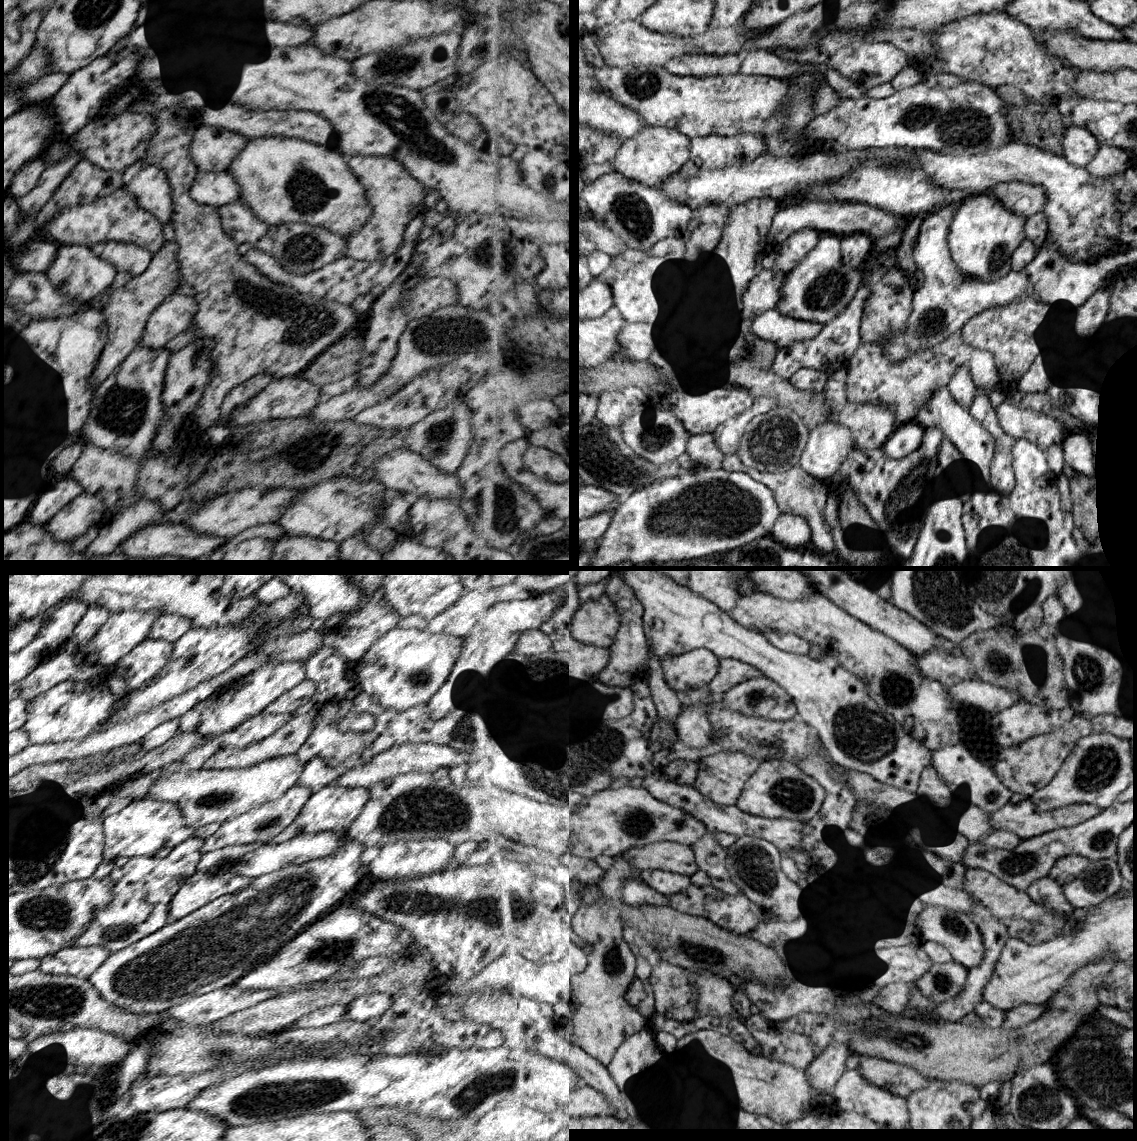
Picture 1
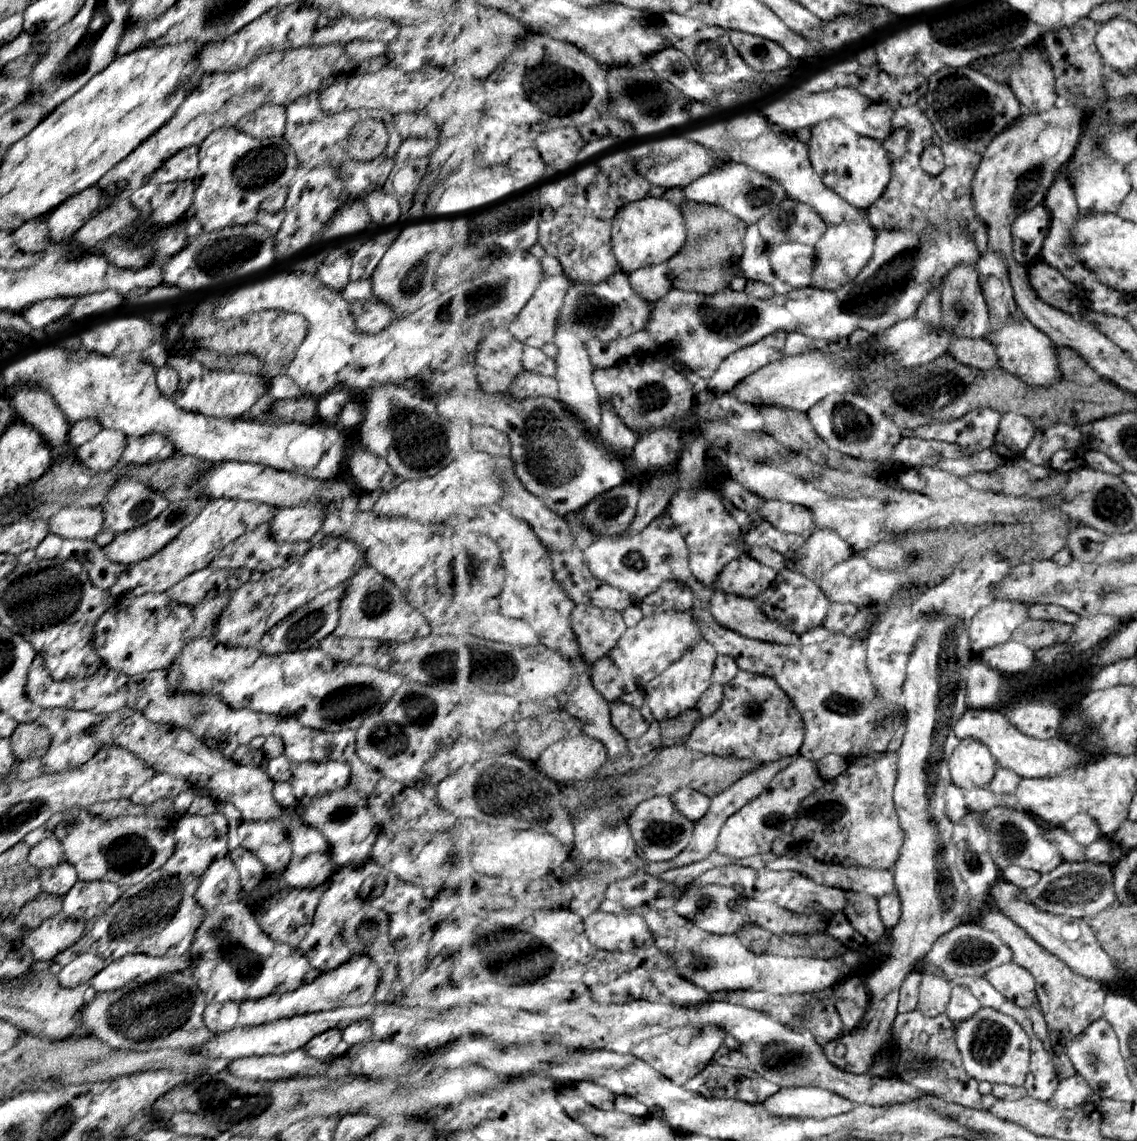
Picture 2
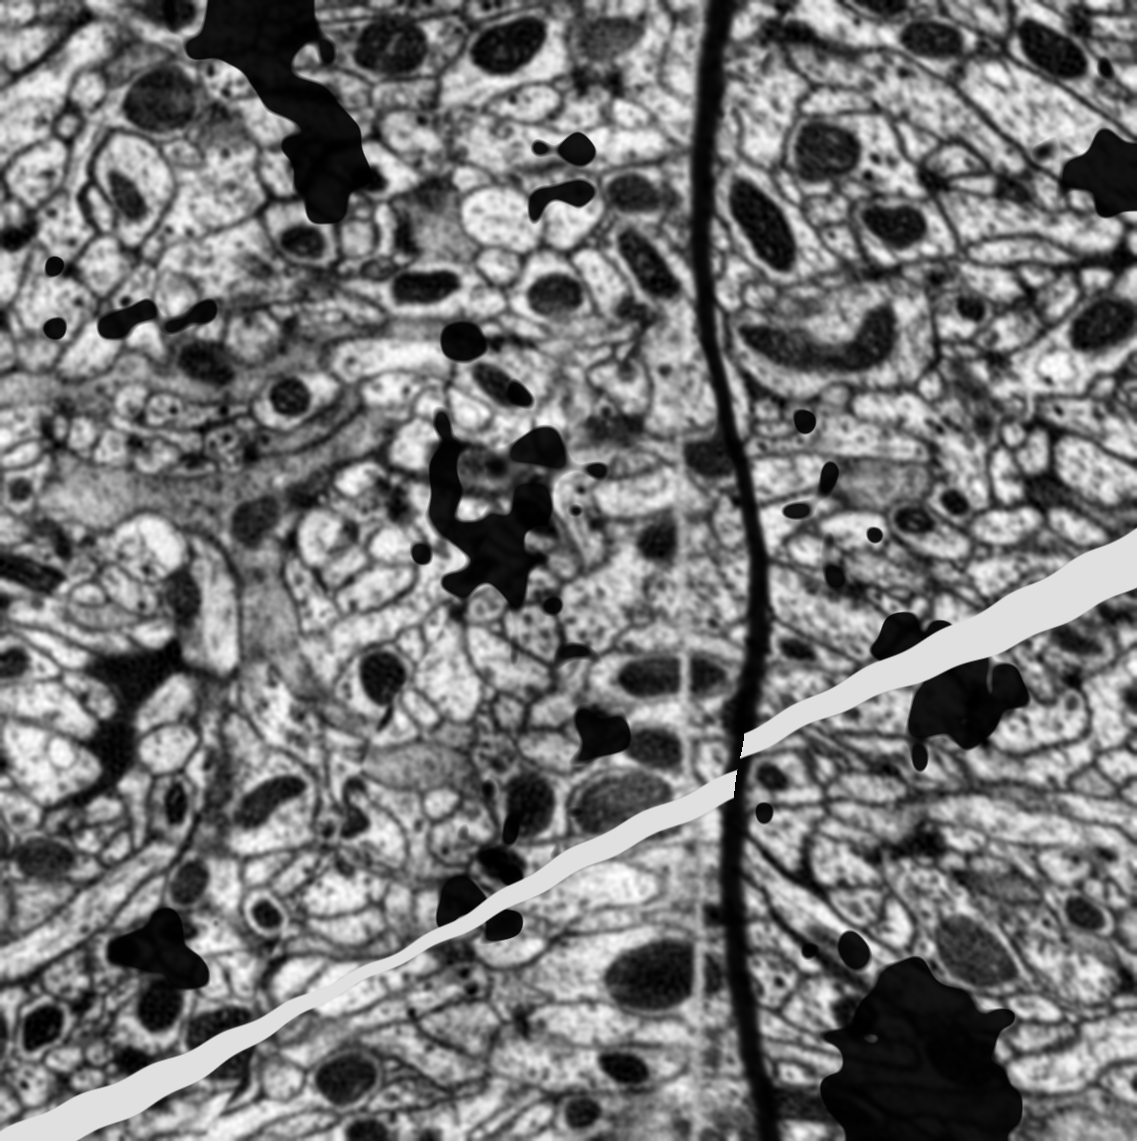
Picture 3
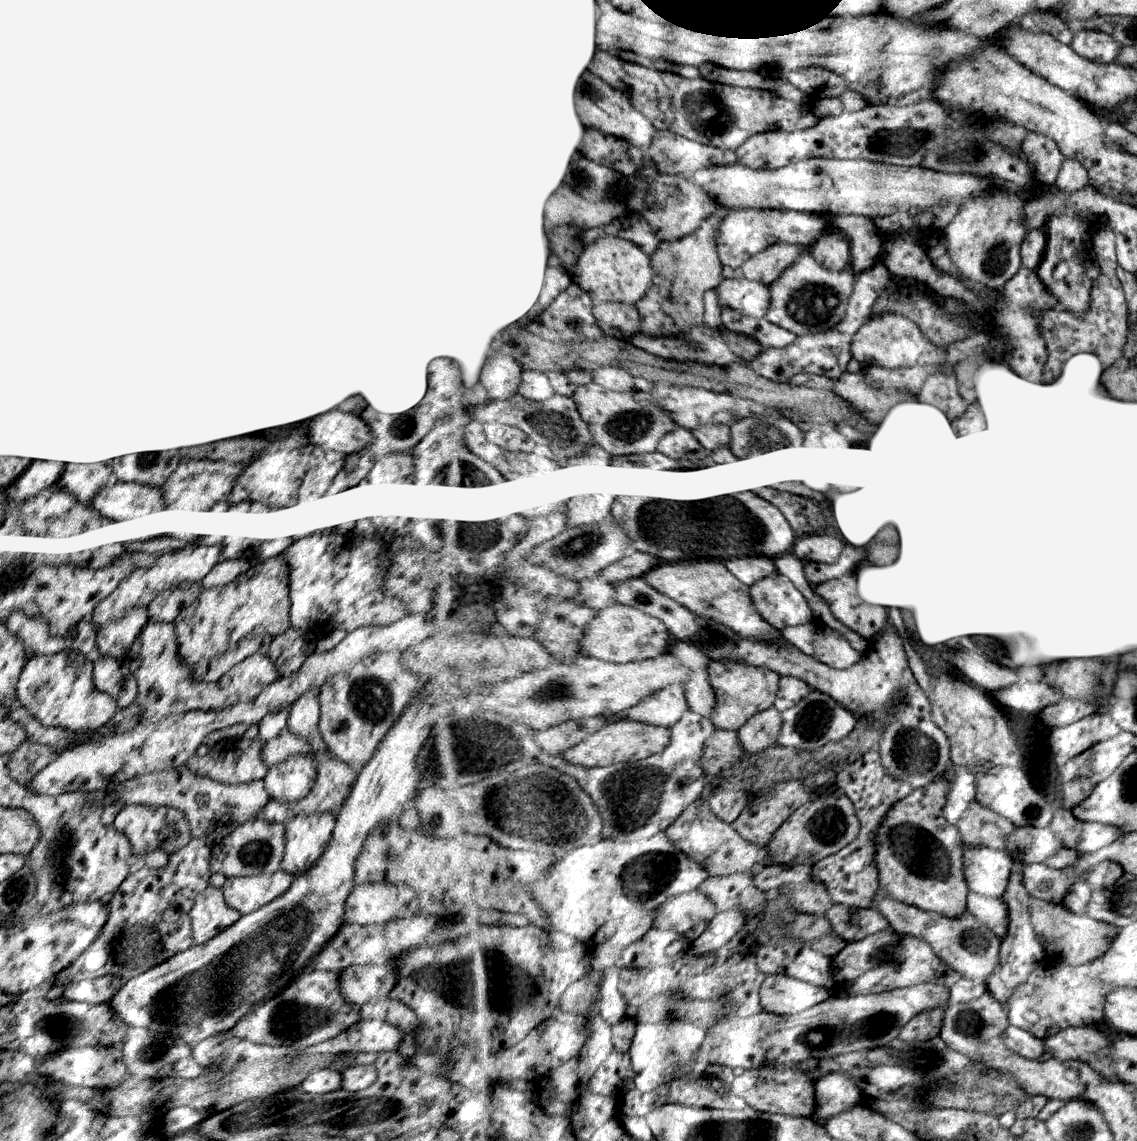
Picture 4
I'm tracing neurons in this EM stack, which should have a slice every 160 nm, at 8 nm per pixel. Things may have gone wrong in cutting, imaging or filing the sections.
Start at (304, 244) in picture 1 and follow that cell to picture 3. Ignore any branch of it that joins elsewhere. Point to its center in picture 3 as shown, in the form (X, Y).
(820, 212)

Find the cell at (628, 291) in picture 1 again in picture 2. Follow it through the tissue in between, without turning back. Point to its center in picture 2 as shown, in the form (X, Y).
(651, 232)

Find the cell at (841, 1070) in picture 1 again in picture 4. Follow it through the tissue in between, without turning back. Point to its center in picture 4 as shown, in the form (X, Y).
(836, 1095)

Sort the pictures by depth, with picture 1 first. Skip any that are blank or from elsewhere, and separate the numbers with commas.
1, 4, 3, 2

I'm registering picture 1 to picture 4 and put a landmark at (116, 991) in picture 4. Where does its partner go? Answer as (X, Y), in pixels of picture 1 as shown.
(83, 965)

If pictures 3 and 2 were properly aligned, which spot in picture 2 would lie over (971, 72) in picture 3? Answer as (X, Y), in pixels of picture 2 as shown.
(138, 98)

